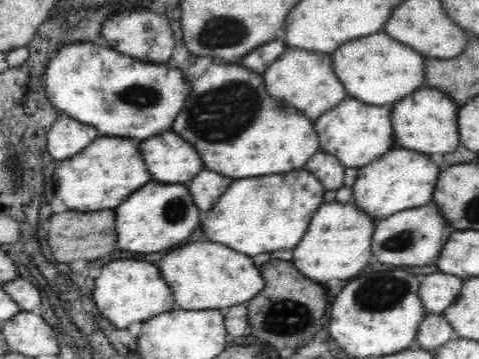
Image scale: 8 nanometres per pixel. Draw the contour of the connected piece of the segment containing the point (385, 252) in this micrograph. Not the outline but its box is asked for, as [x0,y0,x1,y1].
[371,200,453,268]

